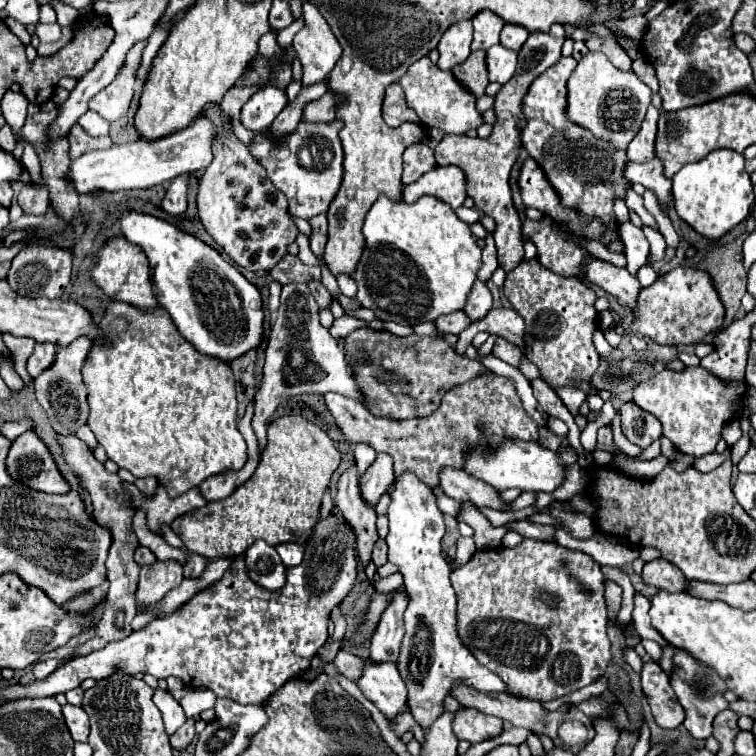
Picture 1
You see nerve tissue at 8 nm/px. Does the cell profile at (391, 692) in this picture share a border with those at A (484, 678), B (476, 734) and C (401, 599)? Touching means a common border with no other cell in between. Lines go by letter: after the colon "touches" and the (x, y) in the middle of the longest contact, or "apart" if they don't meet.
A: touches (405, 684)
B: apart
C: touches (381, 663)

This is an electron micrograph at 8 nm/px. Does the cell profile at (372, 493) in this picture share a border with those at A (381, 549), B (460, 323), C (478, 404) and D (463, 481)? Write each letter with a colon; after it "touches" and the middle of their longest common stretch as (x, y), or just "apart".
A: apart
B: apart
C: touches (391, 458)
D: apart

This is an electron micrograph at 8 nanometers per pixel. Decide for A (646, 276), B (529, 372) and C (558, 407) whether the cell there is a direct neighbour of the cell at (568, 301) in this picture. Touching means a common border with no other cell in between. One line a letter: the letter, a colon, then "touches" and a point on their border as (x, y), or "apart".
A: apart
B: touches (535, 364)
C: touches (547, 382)

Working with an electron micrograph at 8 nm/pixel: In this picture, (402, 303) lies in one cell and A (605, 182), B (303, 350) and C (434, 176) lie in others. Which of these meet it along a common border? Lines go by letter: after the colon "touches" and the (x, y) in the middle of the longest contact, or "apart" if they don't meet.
A: apart
B: apart
C: touches (431, 196)

